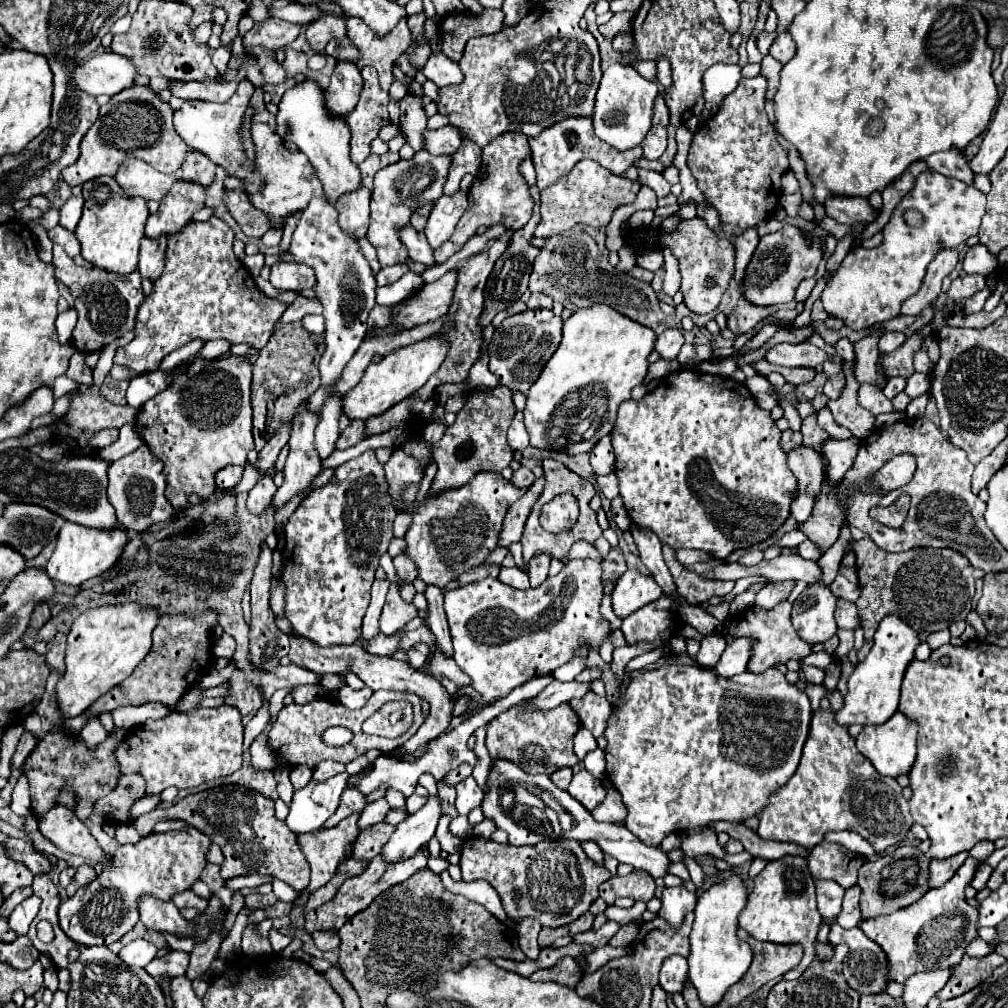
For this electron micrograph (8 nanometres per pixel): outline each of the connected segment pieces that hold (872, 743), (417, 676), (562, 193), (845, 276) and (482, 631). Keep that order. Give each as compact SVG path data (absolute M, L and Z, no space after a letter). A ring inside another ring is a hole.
M895 714L883 726L865 726L857 736L857 750L873 764L873 768L881 776L897 778L901 774L907 774L911 770L911 764L915 762L917 730L919 728L915 728L915 722L907 720L903 714Z
M291 634L289 636L289 642L291 642L291 648L289 648L289 658L293 664L301 666L301 668L307 668L315 674L345 674L347 668L351 668L363 682L367 688L371 690L399 690L399 692L413 692L417 694L419 698L425 698L429 704L431 704L431 712L429 716L425 718L425 722L419 726L417 734L413 734L403 746L401 746L401 752L415 752L419 748L423 748L427 742L431 742L433 736L439 736L451 722L451 708L453 708L453 700L451 696L445 692L445 688L439 684L439 680L435 680L433 676L425 676L421 674L419 670L411 668L407 662L401 662L401 660L395 660L395 658L389 658L389 656L375 656L375 654L369 654L365 652L359 644L351 644L351 646L319 646L299 634Z
M581 160L573 166L569 174L543 188L541 192L541 222L535 228L537 238L549 238L561 232L567 232L575 224L587 224L593 228L607 226L609 218L619 206L631 204L639 192L641 184L631 182L623 176L611 174L607 168L597 164L595 160Z
M935 170L917 176L913 192L909 192L901 204L893 210L891 220L883 228L883 244L877 248L851 250L841 262L837 274L827 282L821 302L829 316L843 320L849 328L861 330L873 324L899 316L903 298L919 290L919 282L927 270L927 264L945 248L963 244L969 236L975 236L985 214L985 196L977 188L967 186L955 178L941 176ZM915 208L921 212L923 222L909 226L903 214Z
M569 560L557 576L547 578L541 586L529 590L517 590L501 584L499 580L485 578L475 580L459 590L447 592L445 608L455 646L453 658L457 666L471 676L471 686L479 692L479 700L471 698L465 714L471 714L481 706L487 706L495 698L505 698L513 688L521 686L531 678L553 674L561 664L573 658L573 650L583 642L589 642L591 648L599 648L603 636L611 634L609 624L599 614L601 598L601 564L595 560Z

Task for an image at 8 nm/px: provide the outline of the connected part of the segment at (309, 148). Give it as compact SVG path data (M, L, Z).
M305 80L283 94L277 114L277 134L283 140L295 142L297 148L309 158L331 204L335 204L339 196L361 186L361 172L349 158L347 124L343 118L329 118L327 110L323 110L323 90L315 84L315 80Z

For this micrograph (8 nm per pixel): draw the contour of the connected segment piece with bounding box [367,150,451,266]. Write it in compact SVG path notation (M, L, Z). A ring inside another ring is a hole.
M425 150L417 152L413 160L399 160L397 164L385 166L375 174L373 182L373 196L371 196L371 222L367 240L377 248L377 258L381 266L401 264L407 258L407 248L399 242L395 228L409 224L411 210L417 210L419 206L427 202L435 202L443 194L443 184L447 180L451 166L451 156L439 156L431 158Z

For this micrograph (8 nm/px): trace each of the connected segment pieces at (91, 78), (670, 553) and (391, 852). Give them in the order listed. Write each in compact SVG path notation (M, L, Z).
M103 52L83 62L73 72L73 86L77 90L87 92L89 96L97 94L119 94L125 88L133 86L135 66L131 66L129 58L123 58L113 52Z
M663 545L662 553L673 578L677 584L677 590L681 596L685 596L685 600L693 606L707 602L713 596L725 596L733 590L733 582L717 582L717 580L703 580L699 574L683 568L677 562L675 550Z
M433 796L427 800L427 804L421 810L417 810L415 814L409 814L403 822L395 826L395 832L391 834L389 842L381 850L383 862L395 864L395 862L407 860L415 856L417 850L429 842L441 818L439 804L441 804L439 798Z

